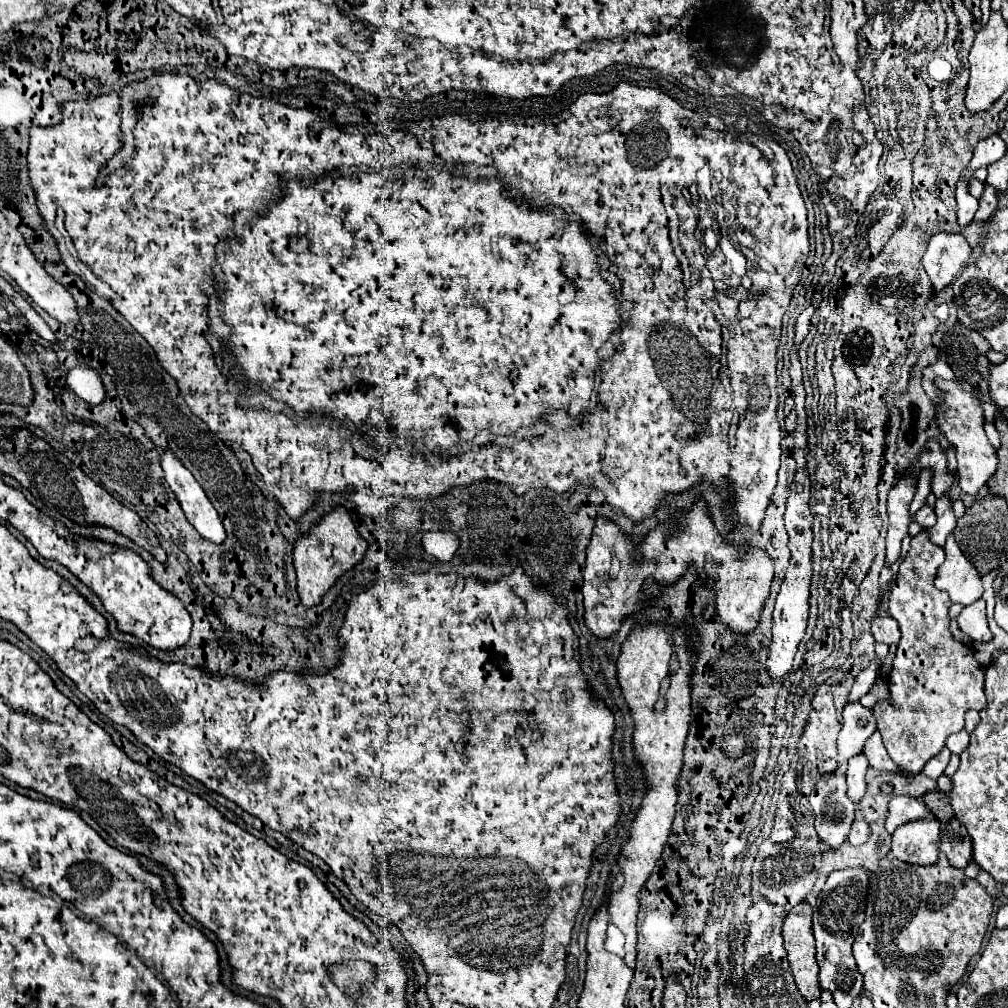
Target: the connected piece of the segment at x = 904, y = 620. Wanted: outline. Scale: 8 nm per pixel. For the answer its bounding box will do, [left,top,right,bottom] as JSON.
[872,528,986,774]

